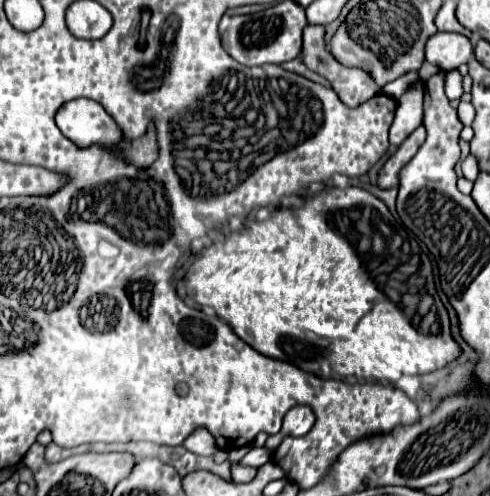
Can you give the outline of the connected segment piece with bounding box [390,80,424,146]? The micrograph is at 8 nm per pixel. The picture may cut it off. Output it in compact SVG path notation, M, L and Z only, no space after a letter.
M422 80L416 84L410 84L410 88L404 92L404 96L398 98L396 118L390 128L390 144L400 146L412 130L416 130L422 124Z

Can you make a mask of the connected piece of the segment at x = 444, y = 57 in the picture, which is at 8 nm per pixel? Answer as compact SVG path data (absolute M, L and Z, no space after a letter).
M438 32L426 42L426 60L440 70L450 72L466 64L474 56L474 46L466 36L454 32Z

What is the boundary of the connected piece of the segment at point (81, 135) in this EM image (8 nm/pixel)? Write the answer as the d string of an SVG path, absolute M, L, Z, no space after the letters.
M76 98L60 106L56 112L56 124L66 138L82 148L90 144L116 142L120 136L112 116L90 98Z

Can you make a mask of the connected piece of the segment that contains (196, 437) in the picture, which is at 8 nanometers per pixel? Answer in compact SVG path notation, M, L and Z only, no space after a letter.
M196 428L186 440L184 440L184 446L198 454L198 456L214 456L216 454L216 440L212 438L212 434L208 434L208 430L204 428Z

